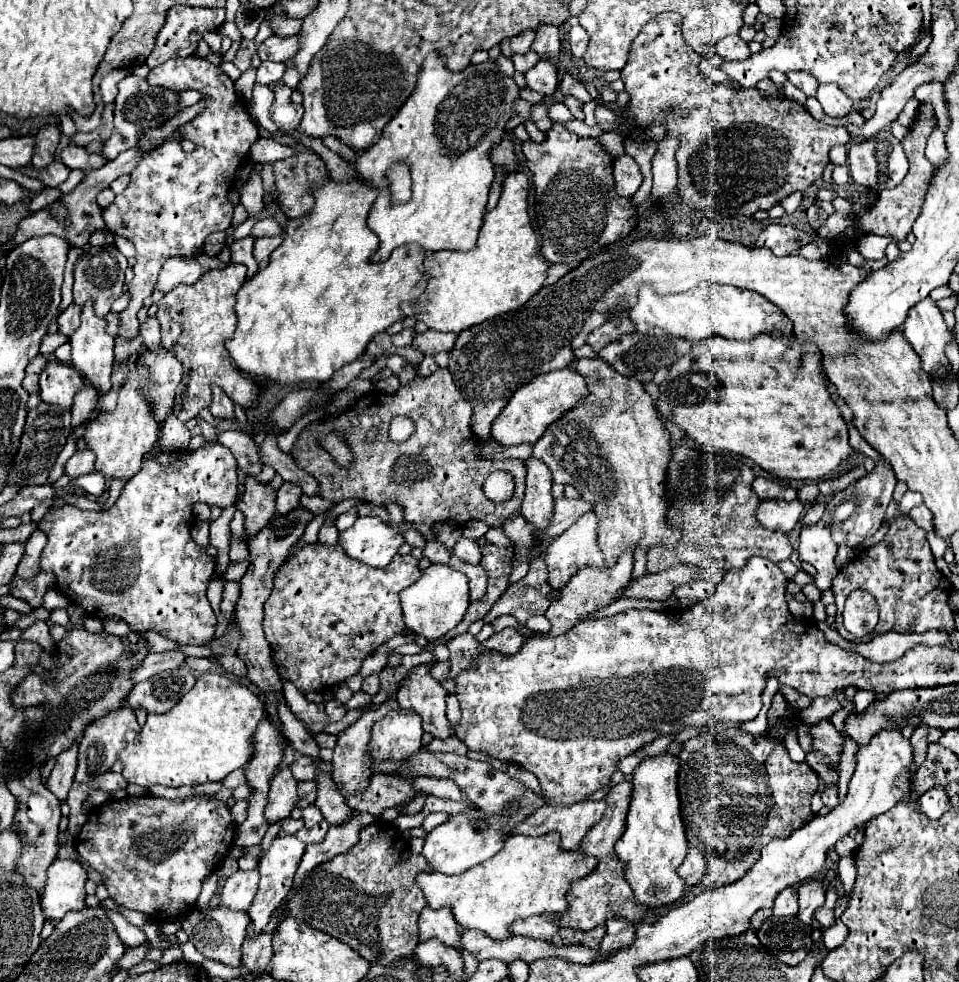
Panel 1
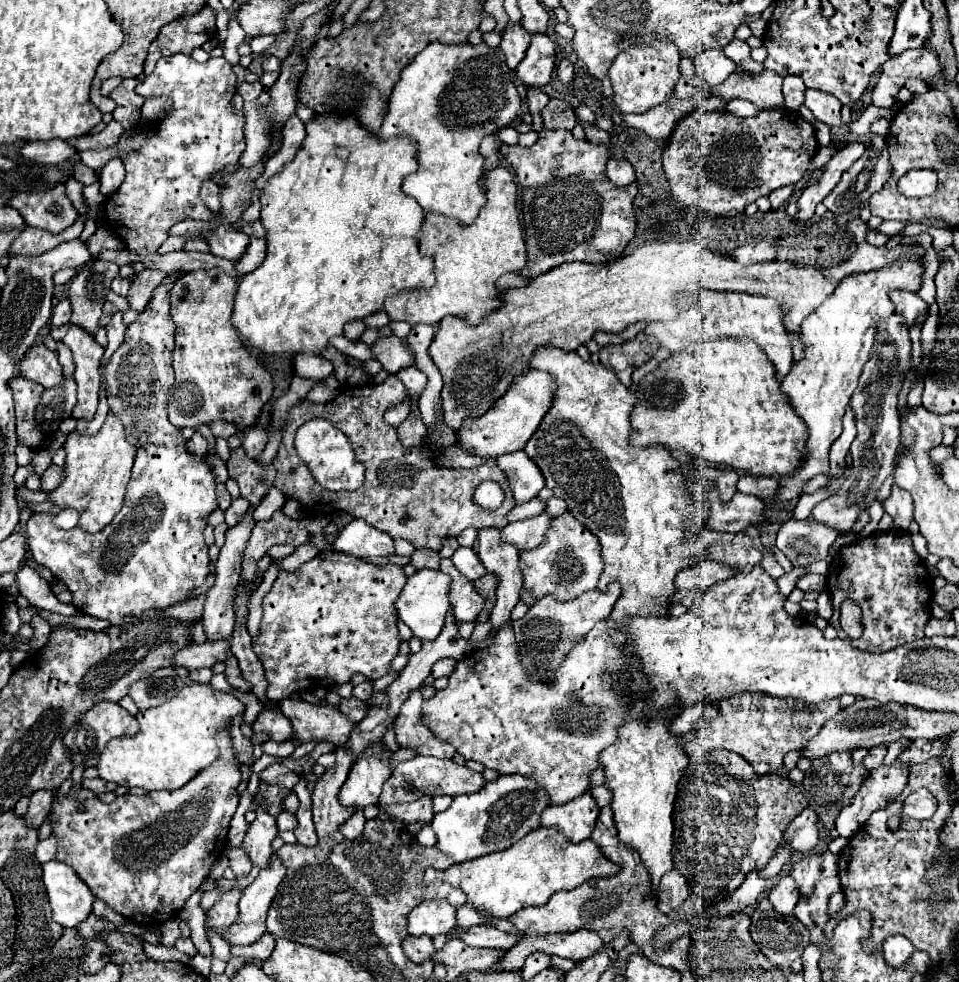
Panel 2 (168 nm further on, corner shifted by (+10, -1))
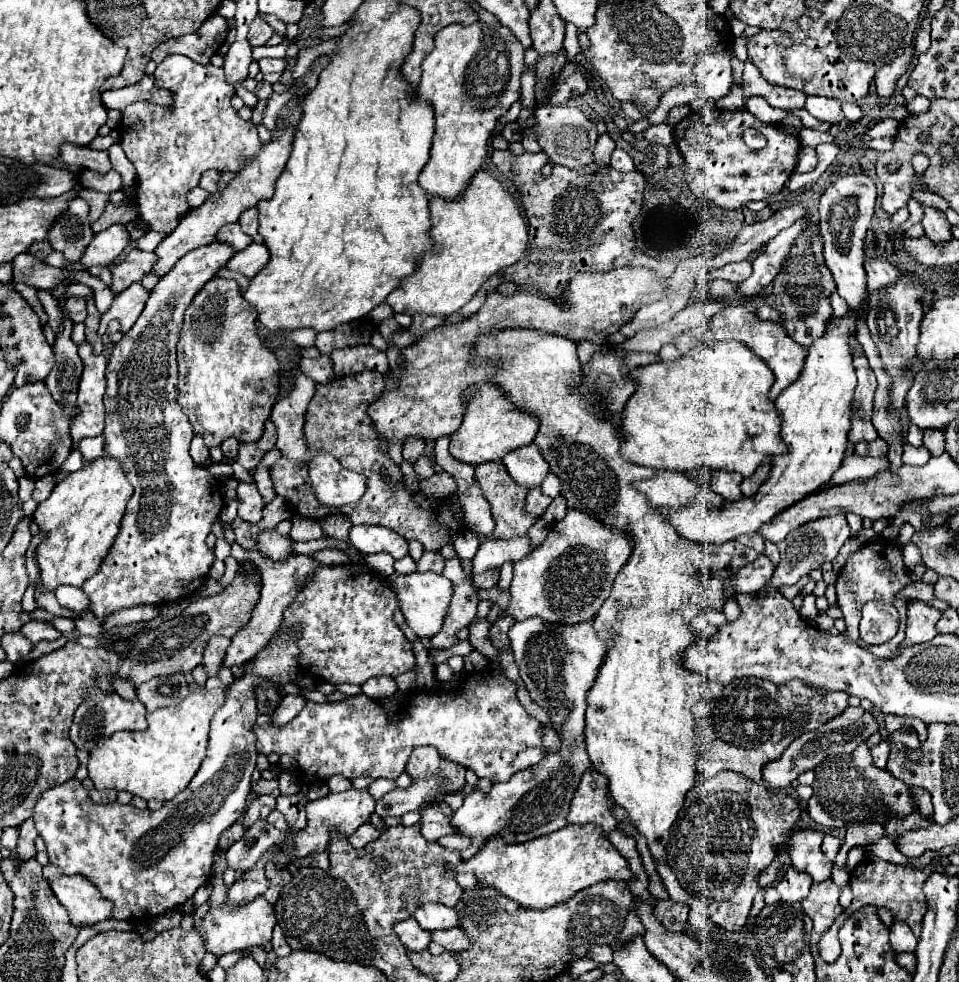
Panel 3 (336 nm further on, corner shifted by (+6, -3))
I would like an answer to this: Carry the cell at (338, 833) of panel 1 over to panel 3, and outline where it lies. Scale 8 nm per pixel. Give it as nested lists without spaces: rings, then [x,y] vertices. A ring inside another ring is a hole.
[[[368,822],[368,824],[364,824],[362,828],[358,828],[350,838],[348,838],[348,842],[354,846],[354,848],[362,848],[362,846],[366,846],[368,842],[374,842],[374,840],[378,840],[380,838],[380,832],[376,830],[376,828],[372,828],[372,824]]]

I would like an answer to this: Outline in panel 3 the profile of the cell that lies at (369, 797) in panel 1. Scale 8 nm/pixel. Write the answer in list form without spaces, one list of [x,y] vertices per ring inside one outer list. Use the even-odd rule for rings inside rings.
[[[436,802],[420,810],[420,824],[422,824],[422,836],[426,840],[438,840],[442,836],[456,836],[458,830],[452,826],[452,814],[454,810],[446,802]]]

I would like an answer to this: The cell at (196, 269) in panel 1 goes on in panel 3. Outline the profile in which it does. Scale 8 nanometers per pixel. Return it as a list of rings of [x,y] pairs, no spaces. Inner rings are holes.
[[[134,282],[124,292],[116,294],[110,308],[100,316],[100,334],[106,332],[110,320],[118,320],[120,332],[126,334],[140,316],[146,300],[148,300],[148,290],[144,290],[140,282]]]

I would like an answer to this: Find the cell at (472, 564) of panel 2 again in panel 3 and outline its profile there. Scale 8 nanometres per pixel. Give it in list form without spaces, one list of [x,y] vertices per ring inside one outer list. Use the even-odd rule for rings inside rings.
[[[498,568],[496,570],[490,570],[486,574],[474,574],[472,576],[472,580],[474,580],[474,584],[478,588],[492,588],[492,586],[496,586],[498,584],[498,578],[500,578],[500,570]]]

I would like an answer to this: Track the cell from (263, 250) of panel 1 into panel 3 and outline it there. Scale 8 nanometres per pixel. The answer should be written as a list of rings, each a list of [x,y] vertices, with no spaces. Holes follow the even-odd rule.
[[[250,244],[248,248],[234,254],[226,268],[242,272],[246,278],[254,278],[268,264],[268,248],[264,244]]]

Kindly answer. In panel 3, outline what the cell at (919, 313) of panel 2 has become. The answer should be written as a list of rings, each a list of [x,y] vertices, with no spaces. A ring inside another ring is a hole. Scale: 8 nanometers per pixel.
[[[866,258],[864,270],[868,274],[868,292],[876,288],[884,288],[888,282],[892,282],[898,276],[898,270],[892,262],[880,260],[880,258]]]

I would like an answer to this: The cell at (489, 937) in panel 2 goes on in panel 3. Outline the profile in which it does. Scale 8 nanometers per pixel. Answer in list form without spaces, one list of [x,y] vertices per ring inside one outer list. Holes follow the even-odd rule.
[[[450,928],[450,930],[434,930],[430,932],[430,940],[444,946],[444,950],[460,952],[462,948],[468,948],[470,942],[466,940],[464,932],[460,928]]]

